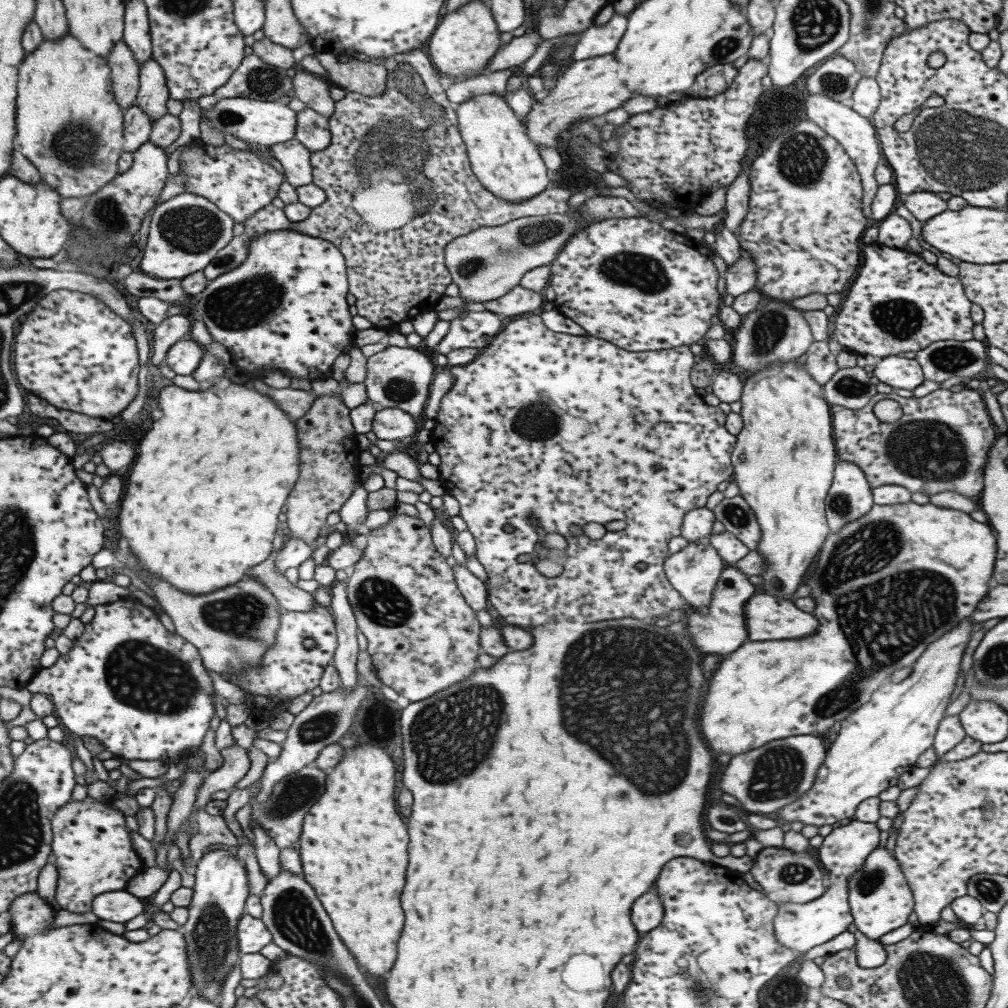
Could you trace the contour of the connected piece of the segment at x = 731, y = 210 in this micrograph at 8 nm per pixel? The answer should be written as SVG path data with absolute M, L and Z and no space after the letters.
M745 169L740 171L730 185L726 186L726 193L724 196L724 211L726 212L726 215L723 218L723 226L732 233L738 232L740 224L742 223L745 214L747 214L749 191L748 170Z

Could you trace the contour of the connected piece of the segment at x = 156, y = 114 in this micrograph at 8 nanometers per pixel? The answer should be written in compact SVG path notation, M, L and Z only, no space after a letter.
M149 57L138 70L138 94L134 100L152 122L166 113L165 103L169 100L168 88L162 68Z

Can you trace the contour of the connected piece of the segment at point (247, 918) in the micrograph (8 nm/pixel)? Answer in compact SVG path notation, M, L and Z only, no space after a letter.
M245 912L238 918L235 930L240 955L259 953L259 950L271 942L271 933L262 920Z

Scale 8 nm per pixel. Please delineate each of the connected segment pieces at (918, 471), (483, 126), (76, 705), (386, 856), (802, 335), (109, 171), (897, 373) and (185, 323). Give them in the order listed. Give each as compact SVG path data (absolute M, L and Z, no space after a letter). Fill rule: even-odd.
M965 387L959 392L936 389L923 398L901 398L892 392L886 397L876 392L859 410L827 404L836 458L855 464L871 489L892 484L928 496L942 490L977 496L989 447L998 435L982 400L980 391ZM885 398L901 406L902 415L895 422L881 422L873 414L875 402Z
M473 95L454 107L457 129L466 148L470 169L483 188L508 203L519 203L550 186L551 178L538 148L523 132L524 124L507 106L502 95Z
M121 598L115 602L92 606L94 610L91 621L84 625L83 633L73 640L73 647L68 653L60 655L50 667L43 668L31 681L28 690L34 695L46 694L56 704L55 714L61 724L77 737L91 736L103 745L104 750L111 752L120 759L127 760L162 760L176 762L182 756L190 756L201 744L205 731L209 728L209 720L214 714L211 694L214 692L211 679L207 675L198 650L178 634L168 632L157 619L157 616L133 598Z
M359 744L355 748L344 749L339 762L326 772L323 794L316 798L314 804L310 806L305 817L303 817L298 839L298 854L302 868L301 876L311 886L317 900L322 904L323 910L331 918L332 927L335 928L334 931L343 942L343 946L353 956L354 961L363 967L365 974L371 974L371 976L381 976L383 972L387 972L392 967L393 960L395 960L395 944L397 944L397 938L399 938L401 926L403 926L403 912L399 908L399 894L401 894L401 888L405 884L405 868L407 868L407 852L405 852L405 848L407 848L407 828L401 822L399 814L395 814L393 794L395 794L395 770L393 770L393 762L385 754L385 750L375 748L375 746L367 746L367 744Z
M763 300L753 311L742 317L735 336L731 340L731 362L751 374L771 366L795 361L814 342L810 328L803 318L802 311L784 300Z
M70 32L63 36L62 39L51 40L44 39L42 45L33 52L28 53L26 60L22 64L20 72L20 81L18 84L18 114L17 114L17 129L16 136L17 148L27 155L27 158L35 164L42 174L47 184L50 184L59 194L65 198L71 196L84 197L93 195L99 188L105 187L111 179L118 175L118 158L122 154L122 144L125 142L122 136L123 113L122 108L116 103L114 94L112 93L112 78L109 74L109 67L106 65L106 59L93 51L87 49L80 41L75 38L75 35Z
M911 355L886 356L877 359L870 376L891 388L913 390L923 382L924 376L919 364Z
M172 315L165 317L153 329L153 344L151 344L151 359L149 363L155 367L163 364L167 350L179 340L190 335L189 320L185 315Z

